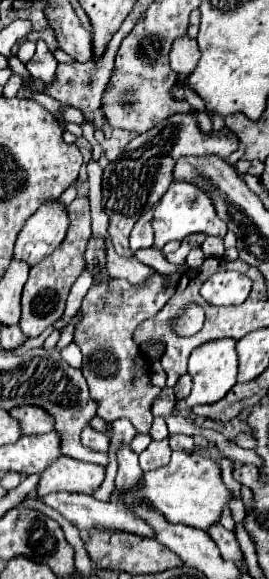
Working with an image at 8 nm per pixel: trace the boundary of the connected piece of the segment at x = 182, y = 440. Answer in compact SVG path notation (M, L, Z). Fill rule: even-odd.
M170 435L170 447L172 451L192 451L194 439L188 435Z

